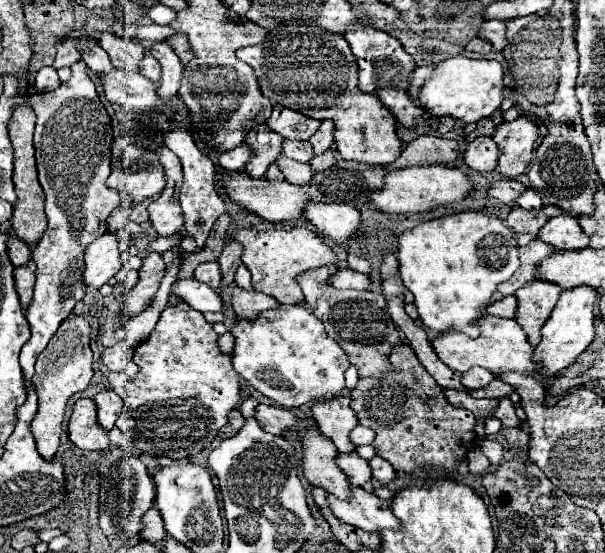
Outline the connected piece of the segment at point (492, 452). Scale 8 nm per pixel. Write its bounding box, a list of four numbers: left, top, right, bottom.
[479,438,505,466]

